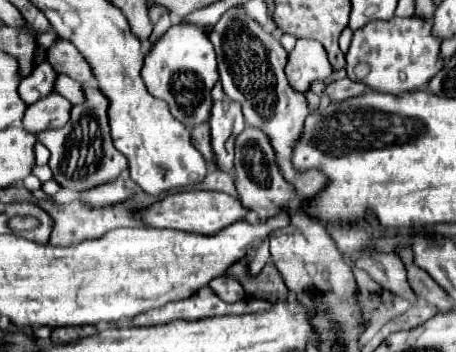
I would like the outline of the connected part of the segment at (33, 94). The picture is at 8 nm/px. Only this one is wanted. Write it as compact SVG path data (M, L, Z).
M41 61L33 69L33 73L21 81L17 89L21 101L25 101L25 105L33 105L33 101L39 101L41 97L49 95L53 91L55 77L57 73L53 73L53 67L49 65L49 61Z

